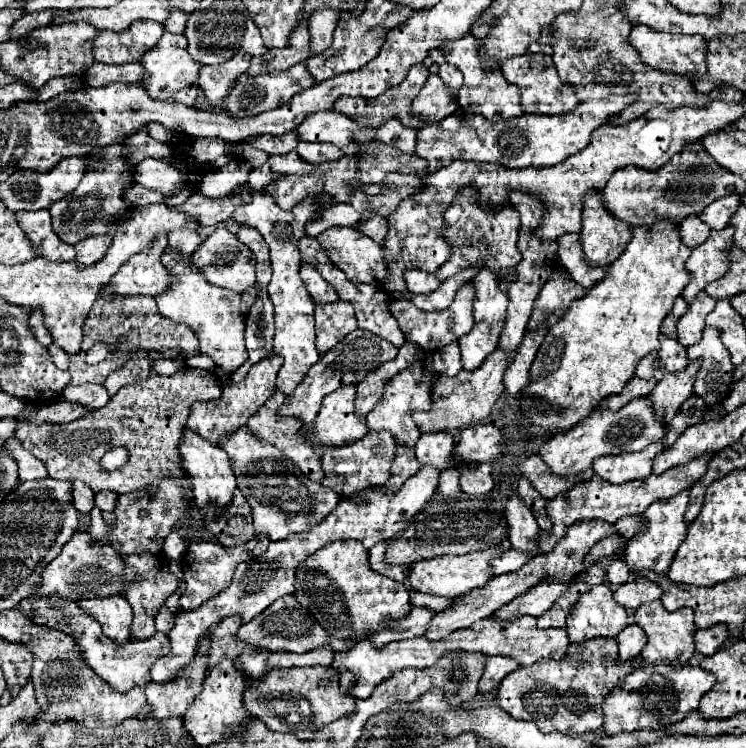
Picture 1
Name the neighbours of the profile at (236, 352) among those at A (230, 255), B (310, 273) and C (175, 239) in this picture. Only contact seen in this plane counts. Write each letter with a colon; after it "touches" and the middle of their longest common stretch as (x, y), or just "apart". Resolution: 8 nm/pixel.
A: touches (210, 281)
B: apart
C: touches (179, 251)

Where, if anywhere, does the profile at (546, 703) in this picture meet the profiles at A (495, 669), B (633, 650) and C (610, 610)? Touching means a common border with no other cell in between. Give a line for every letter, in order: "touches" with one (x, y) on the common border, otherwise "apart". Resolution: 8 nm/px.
A: touches (507, 676)
B: touches (618, 652)
C: touches (591, 638)

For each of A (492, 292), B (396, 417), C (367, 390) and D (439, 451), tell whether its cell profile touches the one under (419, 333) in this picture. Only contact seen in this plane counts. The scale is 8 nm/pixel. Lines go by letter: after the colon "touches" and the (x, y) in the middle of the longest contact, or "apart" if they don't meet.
A: touches (472, 312)
B: touches (427, 349)
C: touches (413, 344)
D: apart

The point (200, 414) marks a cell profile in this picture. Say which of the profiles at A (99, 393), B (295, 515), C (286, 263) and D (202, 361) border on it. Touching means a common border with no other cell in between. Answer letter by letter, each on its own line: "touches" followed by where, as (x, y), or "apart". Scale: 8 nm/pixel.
A: apart
B: touches (231, 432)
C: touches (279, 368)
D: apart

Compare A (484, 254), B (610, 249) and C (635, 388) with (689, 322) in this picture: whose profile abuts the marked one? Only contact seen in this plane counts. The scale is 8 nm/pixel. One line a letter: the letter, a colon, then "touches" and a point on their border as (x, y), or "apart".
A: apart
B: apart
C: apart

